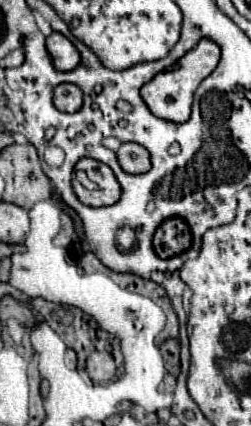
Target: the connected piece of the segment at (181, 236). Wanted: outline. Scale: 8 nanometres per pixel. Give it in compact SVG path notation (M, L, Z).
M174 216L174 218L168 218L164 220L156 234L154 234L154 250L160 258L170 258L170 256L176 256L184 250L188 250L192 244L192 234L190 234L190 228L188 224Z

